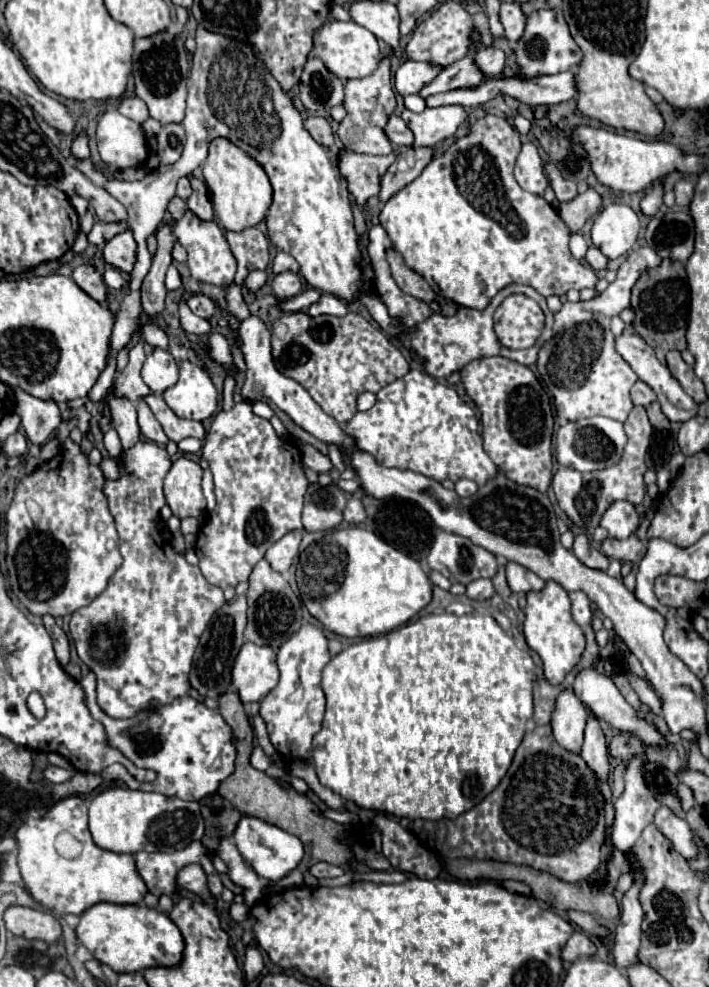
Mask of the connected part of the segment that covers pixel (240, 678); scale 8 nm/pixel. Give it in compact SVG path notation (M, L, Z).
M245 643L233 665L233 685L239 689L239 697L243 703L261 701L271 689L277 687L279 671L277 671L277 653L271 647L261 647L255 643Z

